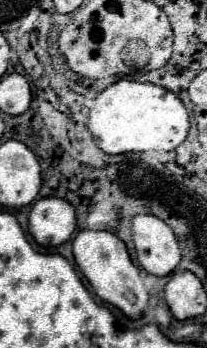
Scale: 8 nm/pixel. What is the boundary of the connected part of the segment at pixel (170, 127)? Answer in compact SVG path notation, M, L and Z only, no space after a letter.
M120 79L106 87L102 93L98 93L98 97L94 99L88 129L96 145L108 155L172 151L186 139L190 121L184 103L172 91L154 83Z

